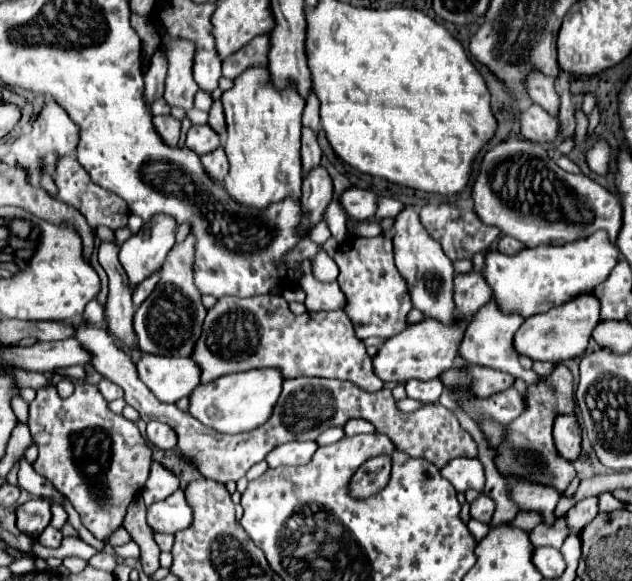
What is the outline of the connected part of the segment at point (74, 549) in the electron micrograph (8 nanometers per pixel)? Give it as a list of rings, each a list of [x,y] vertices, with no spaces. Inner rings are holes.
[[[66,537],[62,541],[62,545],[56,547],[56,549],[46,549],[46,547],[40,547],[38,543],[34,543],[34,555],[40,555],[42,559],[48,559],[48,557],[58,557],[58,559],[82,557],[82,559],[90,559],[96,553],[98,551],[92,545],[88,545],[86,541],[82,541],[80,537]]]

